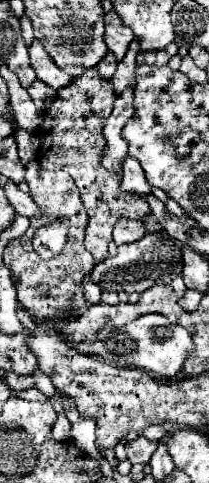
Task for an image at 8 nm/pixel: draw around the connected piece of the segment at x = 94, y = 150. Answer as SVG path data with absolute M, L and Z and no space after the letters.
M97 67L85 71L85 75L77 77L69 87L57 91L55 101L51 103L49 113L39 129L41 137L41 153L39 163L45 169L63 169L68 171L81 193L83 203L87 205L87 235L85 249L95 257L95 261L107 259L107 245L111 241L113 225L123 219L143 219L149 213L149 203L143 197L129 195L121 189L121 175L109 175L101 167L101 151L103 151L103 127L107 117L113 111L115 95L113 83L99 79Z

